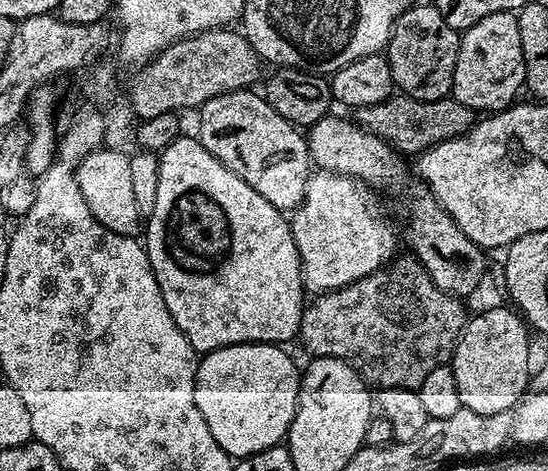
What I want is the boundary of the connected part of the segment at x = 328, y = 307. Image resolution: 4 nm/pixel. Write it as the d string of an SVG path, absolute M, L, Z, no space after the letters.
M398 256L382 269L364 276L360 280L356 280L352 284L348 284L339 290L330 290L327 294L317 295L313 299L314 303L307 305L302 311L302 323L298 329L298 338L304 349L314 358L339 358L348 363L349 366L356 371L362 381L374 388L387 390L388 388L408 388L409 390L417 390L418 385L424 380L424 376L428 376L428 372L432 372L432 368L447 365L453 359L454 348L458 345L458 337L461 336L463 328L466 327L468 321L468 313L462 305L463 299L454 297L453 294L446 294L440 288L436 288L436 284L428 276L428 272L418 263L418 259L413 256Z

